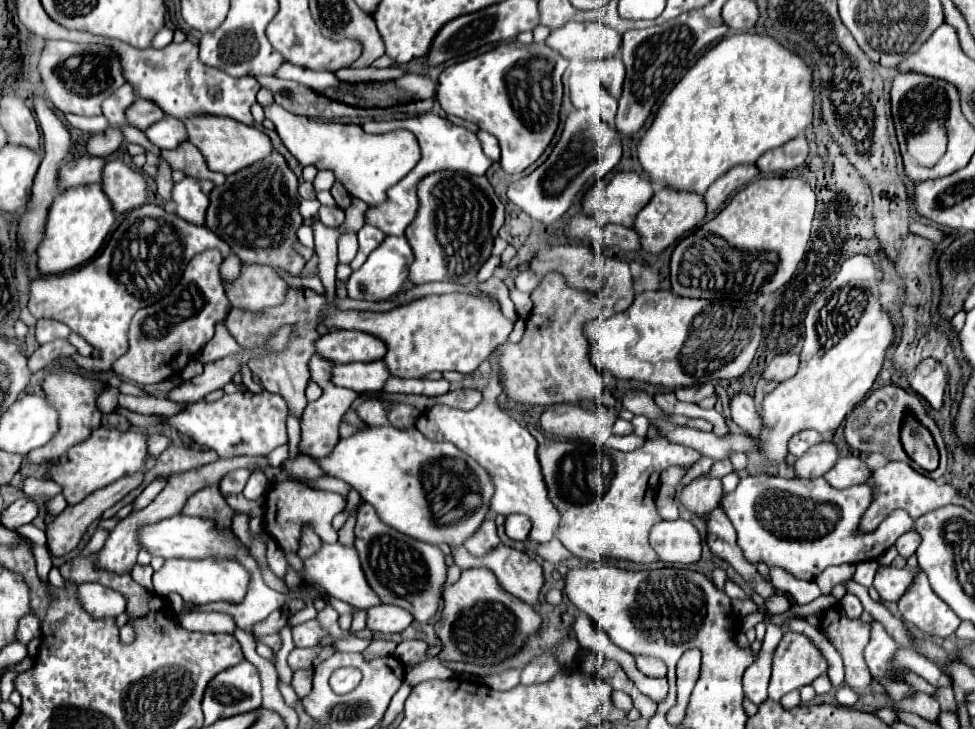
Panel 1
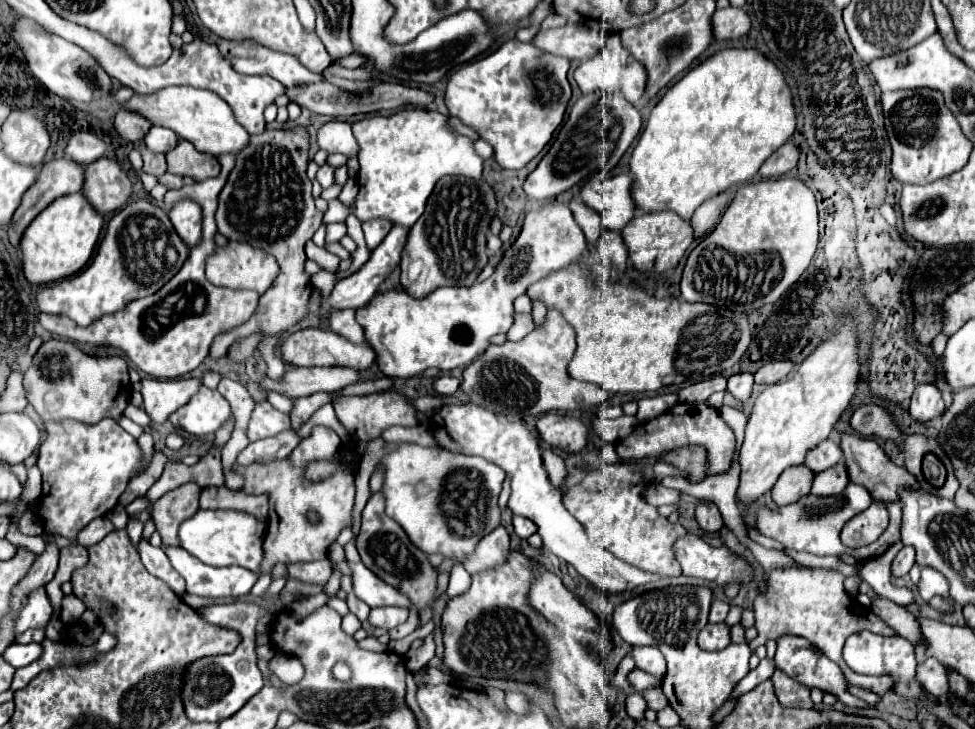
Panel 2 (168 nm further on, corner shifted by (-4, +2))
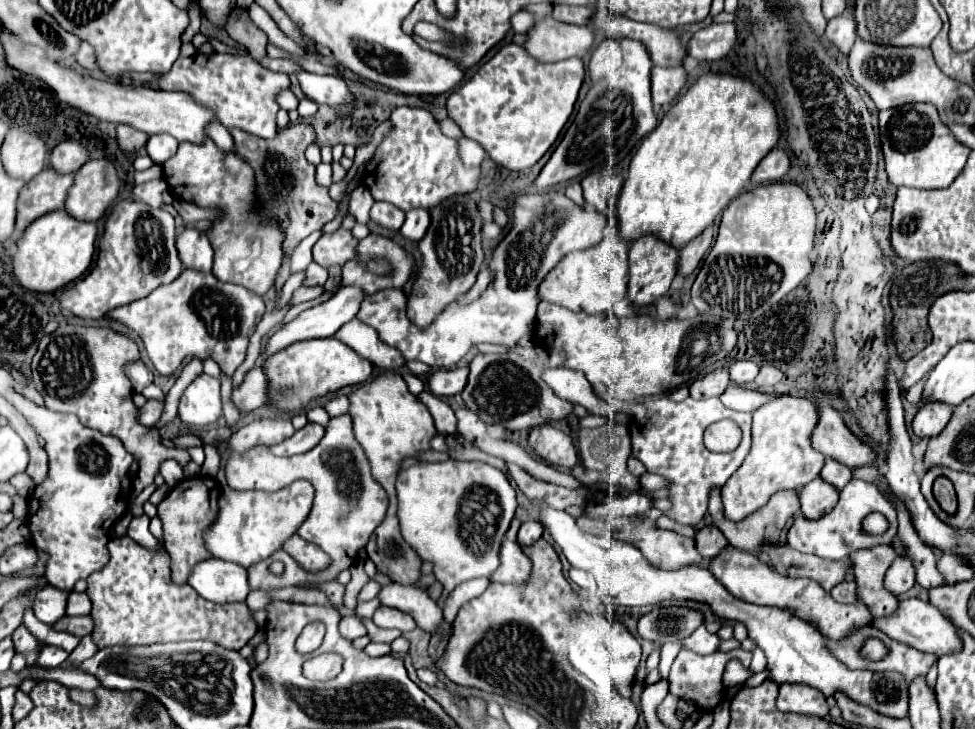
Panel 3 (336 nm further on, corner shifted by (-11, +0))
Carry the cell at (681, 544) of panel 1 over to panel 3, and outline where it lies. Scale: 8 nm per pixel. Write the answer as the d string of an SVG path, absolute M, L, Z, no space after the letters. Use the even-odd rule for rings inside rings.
M736 548L722 550L718 554L718 558L712 558L712 562L706 562L706 568L736 598L740 598L744 602L752 602L752 604L786 608L792 614L796 614L798 618L818 624L820 632L828 638L834 638L834 640L848 636L852 632L852 628L856 628L856 626L864 626L864 624L872 622L870 610L868 610L868 606L864 606L864 602L836 604L834 598L830 594L826 594L816 582L812 582L808 578L780 576L768 564L760 562L754 554L744 552L744 550L736 550Z

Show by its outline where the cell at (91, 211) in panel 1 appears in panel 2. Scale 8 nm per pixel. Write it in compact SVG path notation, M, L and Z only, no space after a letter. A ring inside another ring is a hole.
M81 192L57 198L45 212L41 212L21 236L23 274L31 284L49 284L77 274L93 256L95 244L103 228L103 216L89 208Z

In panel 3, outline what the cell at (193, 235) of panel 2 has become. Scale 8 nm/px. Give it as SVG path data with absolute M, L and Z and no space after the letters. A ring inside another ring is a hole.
M186 228L176 238L176 248L184 268L194 268L202 272L212 270L212 246L208 236L196 228Z

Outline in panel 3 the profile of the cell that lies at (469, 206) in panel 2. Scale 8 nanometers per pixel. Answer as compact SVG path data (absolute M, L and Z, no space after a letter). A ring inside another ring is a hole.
M478 192L456 194L430 208L430 226L418 244L422 264L408 296L408 316L416 326L428 326L446 304L464 296L474 286L480 268L486 264L478 202Z

